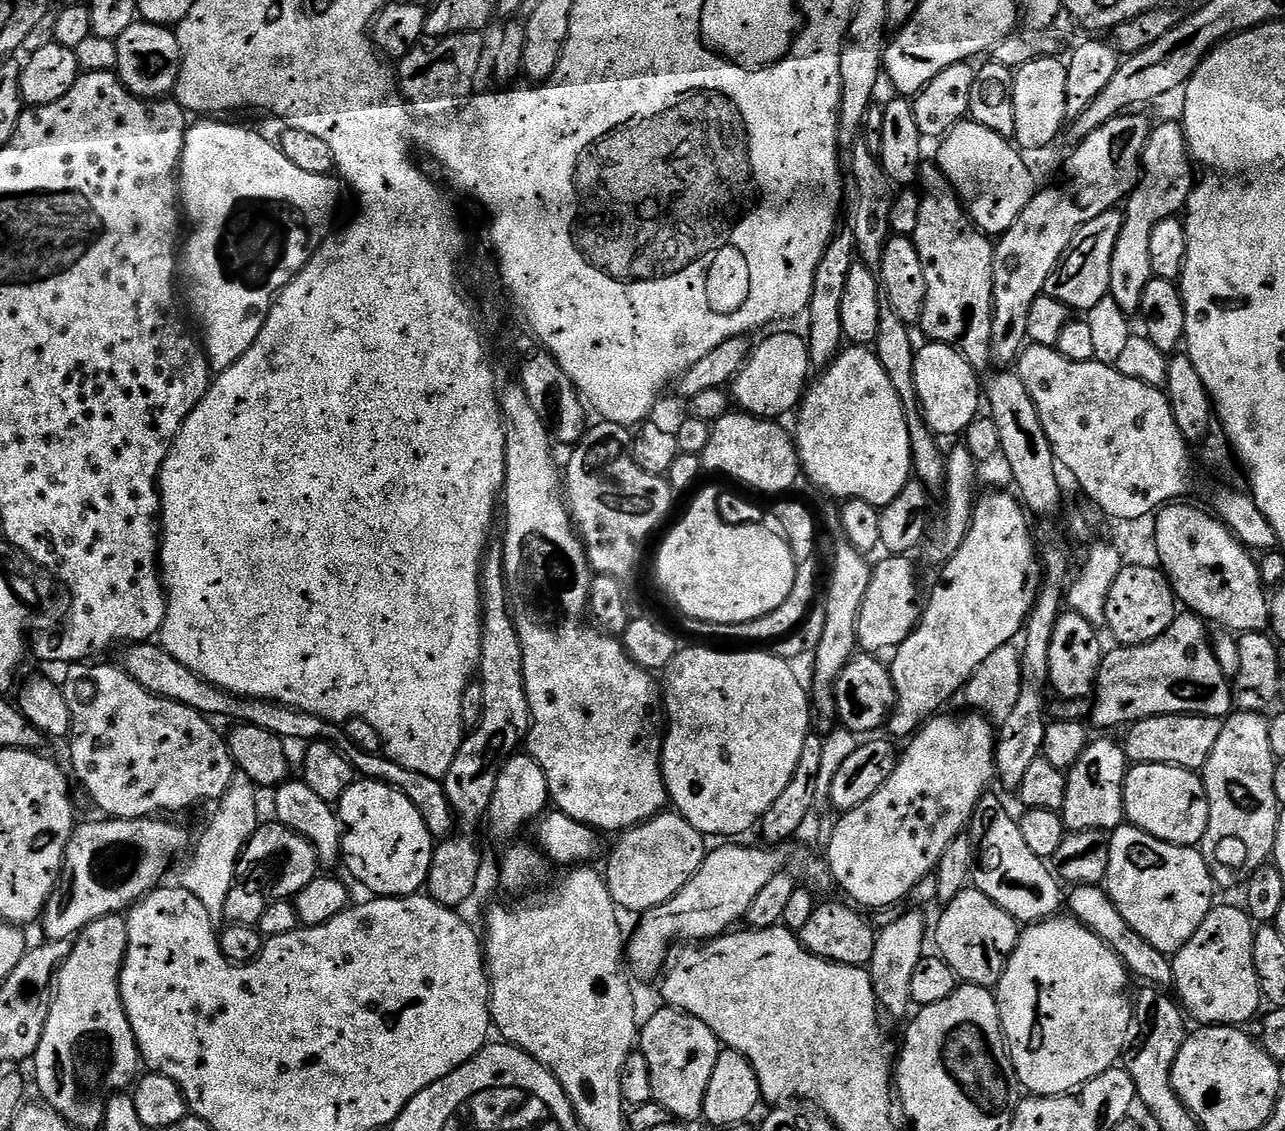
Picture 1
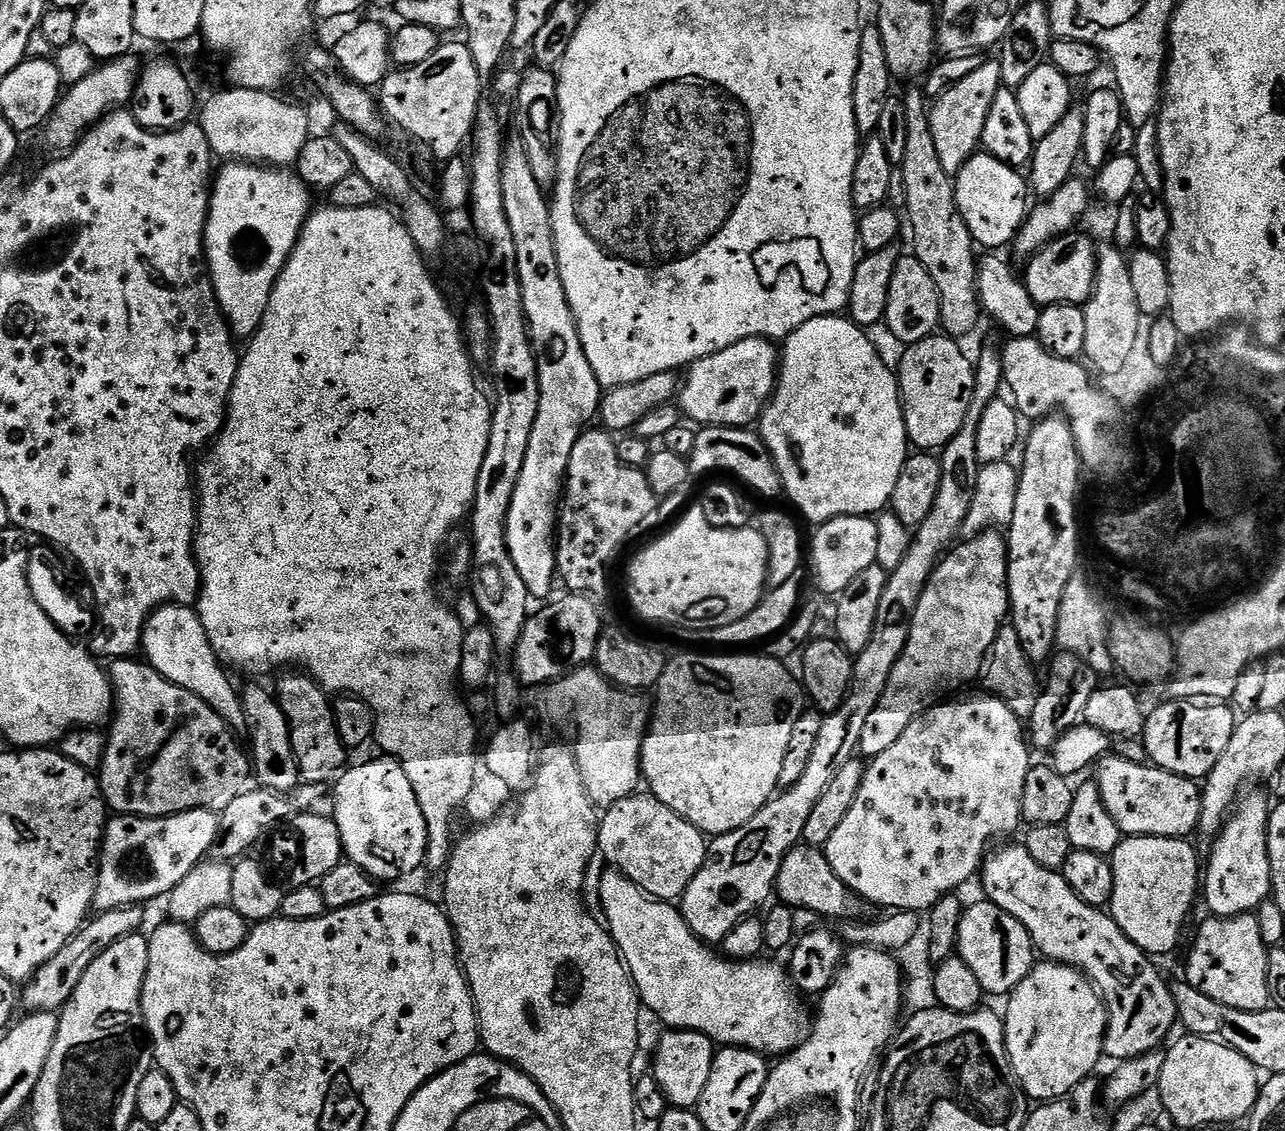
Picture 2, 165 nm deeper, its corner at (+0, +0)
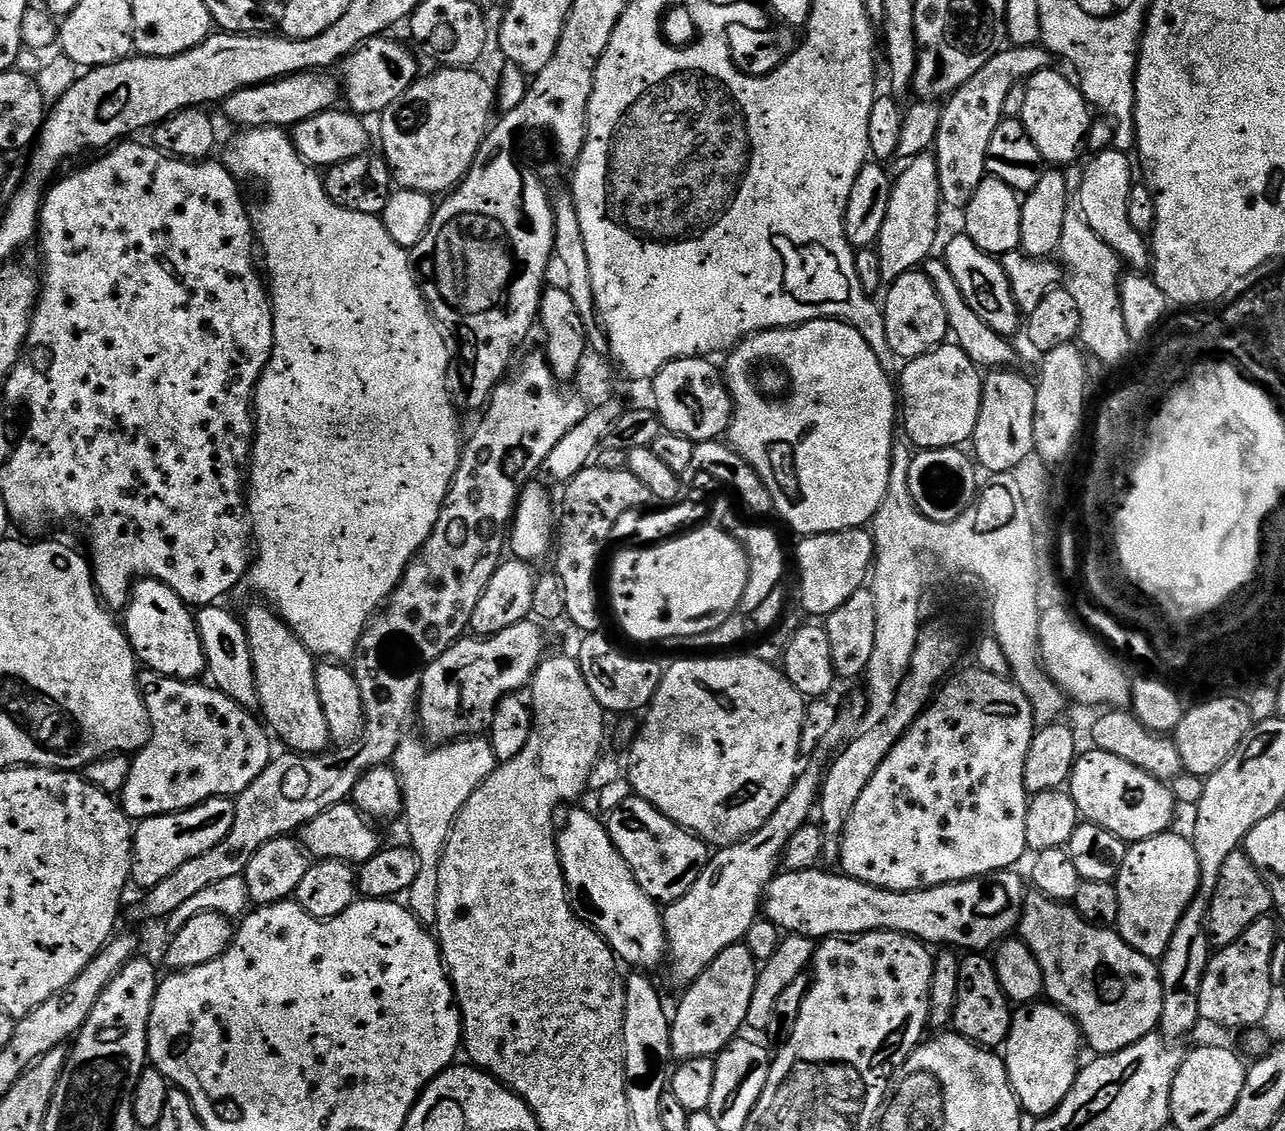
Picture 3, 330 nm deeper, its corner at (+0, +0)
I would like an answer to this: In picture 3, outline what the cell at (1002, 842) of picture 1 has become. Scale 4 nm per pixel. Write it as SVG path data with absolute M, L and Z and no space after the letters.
M1032 890L1024 898L1018 936L1028 945L1034 958L1038 958L1047 999L1075 1019L1080 1025L1087 1047L1089 1044L1094 1050L1093 1053L1113 1056L1116 1052L1134 1046L1134 1042L1153 1035L1159 1029L1162 1018L1160 969L1148 957L1131 948L1120 937L1119 931L1094 926L1082 919L1076 913L1075 907L1049 900L1040 892Z

